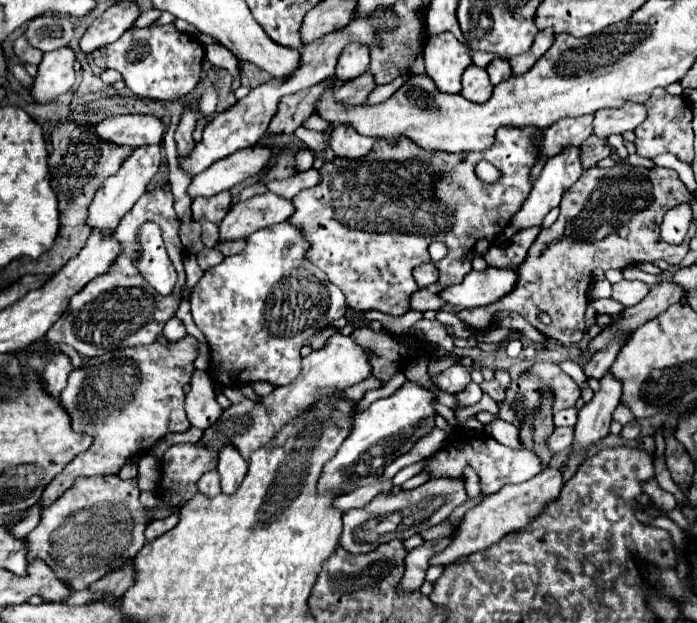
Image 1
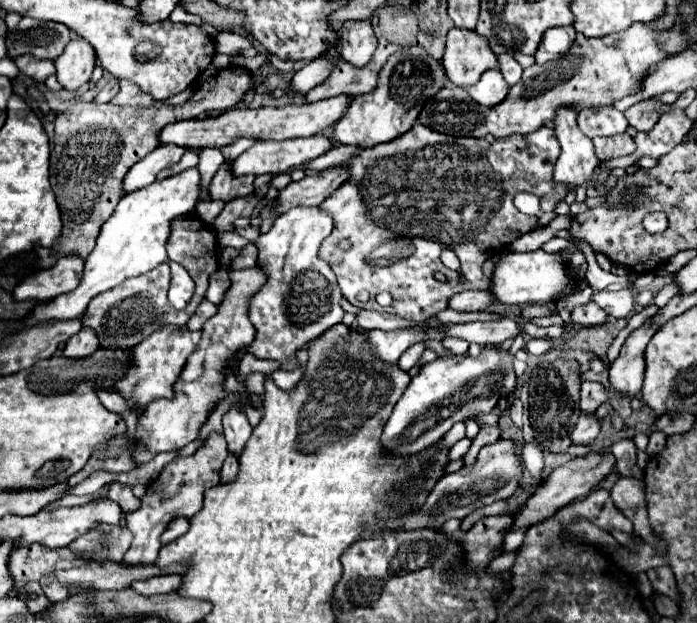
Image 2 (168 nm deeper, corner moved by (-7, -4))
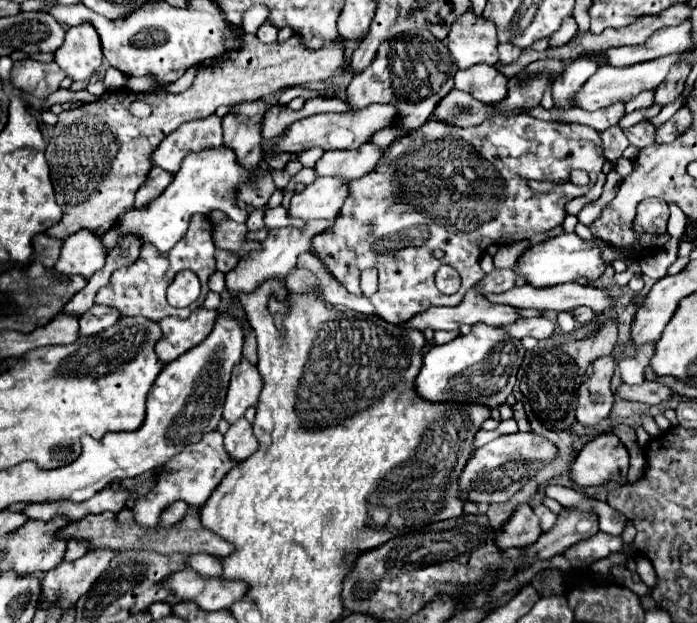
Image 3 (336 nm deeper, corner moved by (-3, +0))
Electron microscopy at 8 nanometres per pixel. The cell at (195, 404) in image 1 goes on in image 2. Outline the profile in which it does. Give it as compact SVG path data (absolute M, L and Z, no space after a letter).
M210 433L202 447L196 449L196 453L188 457L176 457L172 459L158 479L148 485L146 495L142 497L142 507L126 517L126 527L134 533L132 547L126 551L122 565L152 565L158 557L158 551L162 547L160 535L168 527L168 523L174 517L192 517L202 509L202 497L208 487L216 487L220 479L220 467L224 459L228 457L226 439L220 433Z

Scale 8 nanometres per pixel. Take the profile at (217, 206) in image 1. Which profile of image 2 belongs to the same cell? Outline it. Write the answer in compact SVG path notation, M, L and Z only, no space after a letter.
M226 161L218 173L214 175L210 187L210 199L212 201L232 201L236 197L242 197L242 195L250 195L254 193L254 177L252 175L246 175L246 177L234 177L230 173L230 163Z

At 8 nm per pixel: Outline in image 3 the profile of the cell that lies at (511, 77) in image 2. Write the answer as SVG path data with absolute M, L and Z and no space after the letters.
M500 43L500 45L498 45L498 51L500 51L500 61L502 61L504 65L516 61L518 55L520 55L520 49L516 49L516 47L508 45L508 43Z

